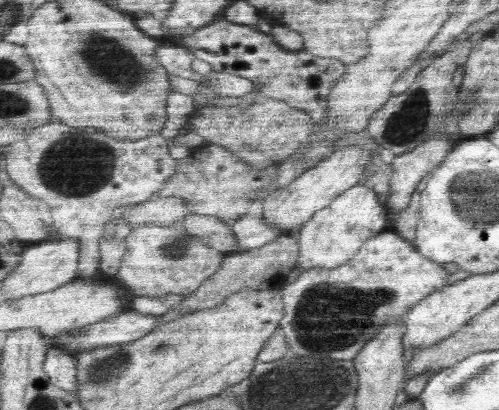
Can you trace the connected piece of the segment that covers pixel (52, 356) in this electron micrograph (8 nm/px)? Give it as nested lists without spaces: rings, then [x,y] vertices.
[[[51,345],[43,361],[43,371],[56,387],[73,392],[73,394],[76,392],[75,354]]]

